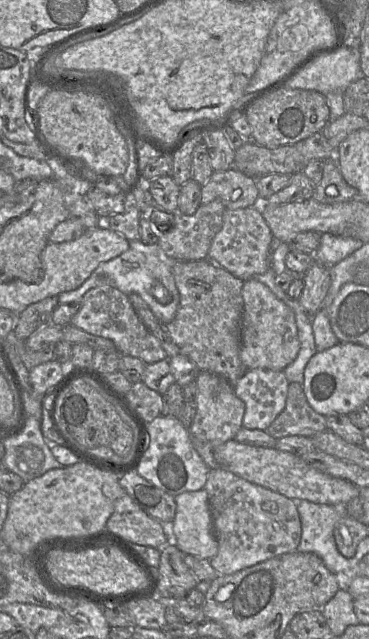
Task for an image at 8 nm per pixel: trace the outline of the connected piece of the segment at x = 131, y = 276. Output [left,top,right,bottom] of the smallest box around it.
[58,240,180,322]

